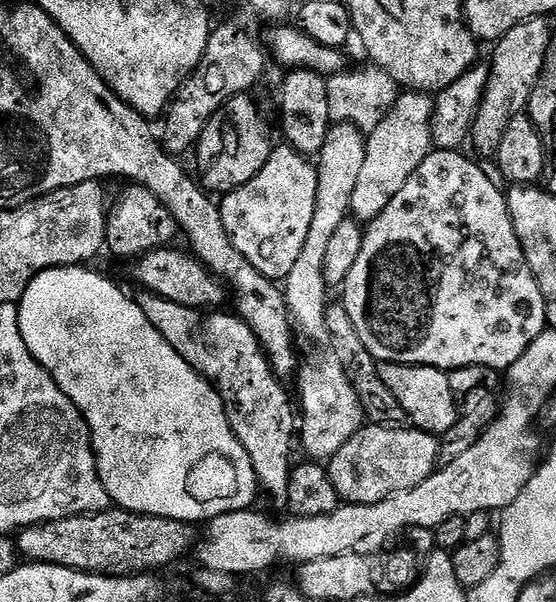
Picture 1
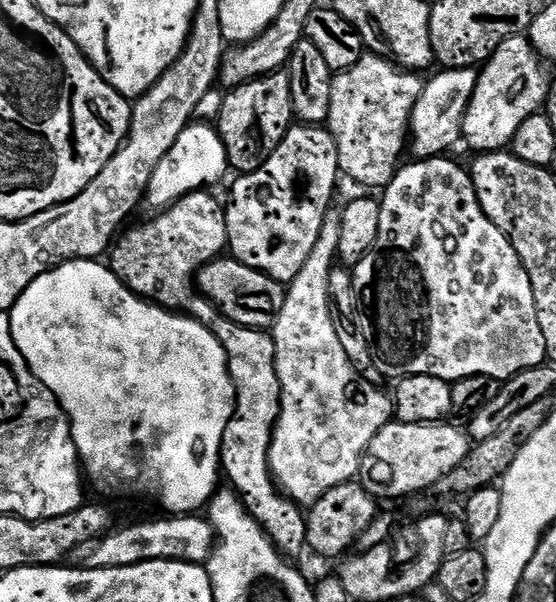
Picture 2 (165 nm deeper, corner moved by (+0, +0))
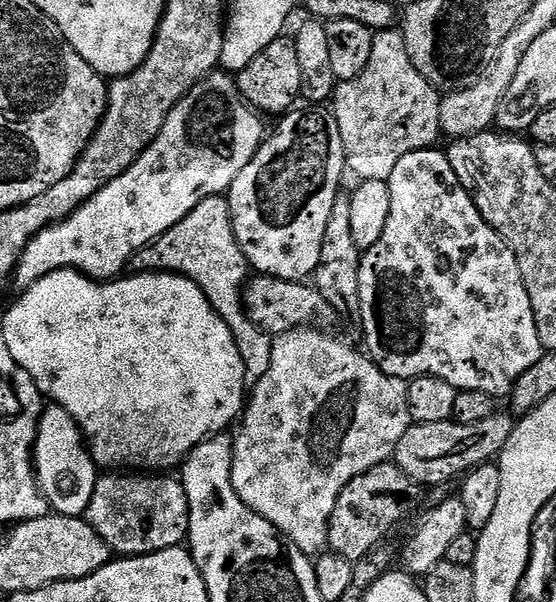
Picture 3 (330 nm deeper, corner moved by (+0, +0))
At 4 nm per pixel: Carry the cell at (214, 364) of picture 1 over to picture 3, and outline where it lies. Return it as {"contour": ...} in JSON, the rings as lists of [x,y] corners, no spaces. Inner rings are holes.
{"contour":[[[227,195],[211,196],[178,226],[166,230],[154,241],[153,244],[147,244],[137,256],[133,256],[130,261],[130,268],[133,273],[142,272],[173,272],[175,276],[185,276],[206,294],[210,306],[230,326],[230,334],[234,334],[234,342],[238,342],[238,350],[242,354],[244,363],[244,382],[245,385],[255,386],[270,370],[270,354],[272,353],[273,337],[267,332],[263,332],[250,318],[244,309],[244,286],[250,279],[250,265],[248,259],[242,254],[238,246],[238,238],[232,229],[232,215],[228,205]]]}

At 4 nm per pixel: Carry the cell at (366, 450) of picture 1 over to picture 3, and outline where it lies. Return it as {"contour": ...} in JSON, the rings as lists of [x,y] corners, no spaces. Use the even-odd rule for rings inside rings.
{"contour":[[[497,414],[473,424],[458,424],[452,420],[416,422],[402,434],[394,463],[417,485],[444,484],[455,476],[463,477],[471,470],[495,461],[503,452],[513,427],[513,417],[508,414]]]}

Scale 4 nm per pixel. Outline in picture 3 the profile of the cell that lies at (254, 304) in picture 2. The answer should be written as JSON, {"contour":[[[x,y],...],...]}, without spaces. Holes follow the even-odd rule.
{"contour":[[[256,274],[245,284],[243,294],[244,309],[250,322],[254,322],[254,326],[258,326],[273,338],[296,328],[328,326],[324,324],[333,323],[334,320],[332,308],[322,298],[322,294],[308,282]]]}

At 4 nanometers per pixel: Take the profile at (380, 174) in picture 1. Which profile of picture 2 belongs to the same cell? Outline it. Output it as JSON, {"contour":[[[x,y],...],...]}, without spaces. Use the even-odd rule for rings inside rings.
{"contour":[[[457,68],[437,71],[432,81],[428,80],[421,91],[421,96],[413,108],[410,121],[410,152],[416,158],[440,158],[462,140],[464,115],[470,98],[474,94],[476,68]]]}

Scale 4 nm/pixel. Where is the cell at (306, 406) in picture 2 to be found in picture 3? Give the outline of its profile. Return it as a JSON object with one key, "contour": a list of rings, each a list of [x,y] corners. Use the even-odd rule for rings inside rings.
{"contour":[[[309,326],[296,328],[292,332],[287,332],[273,339],[270,370],[266,370],[266,374],[262,374],[262,378],[251,389],[232,442],[232,485],[238,498],[242,498],[242,502],[250,510],[254,510],[262,518],[266,518],[266,522],[273,524],[289,544],[302,550],[309,558],[315,557],[328,548],[330,514],[334,514],[334,502],[338,502],[338,494],[342,494],[344,487],[355,476],[361,476],[366,470],[391,461],[395,457],[398,442],[402,442],[402,434],[406,434],[406,430],[414,423],[408,409],[407,383],[387,376],[363,351],[360,351],[361,353],[355,352],[350,345],[343,344],[342,341],[335,340],[334,337],[327,336],[324,332],[327,331],[316,326]]]}

